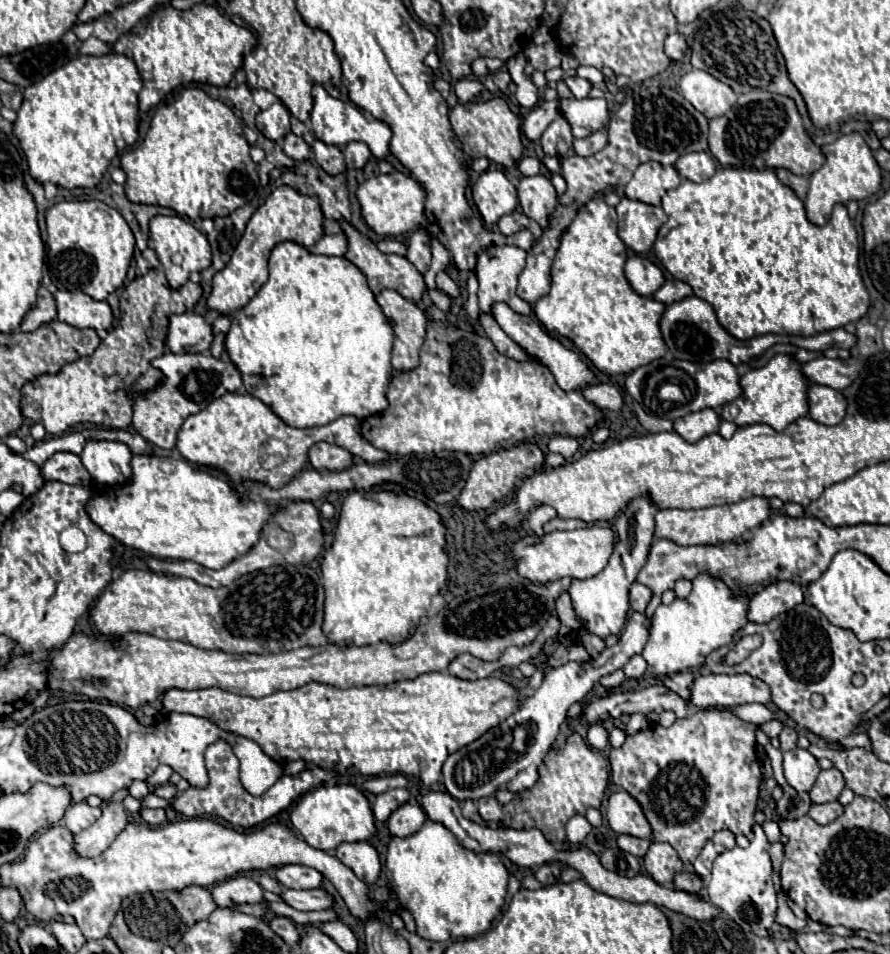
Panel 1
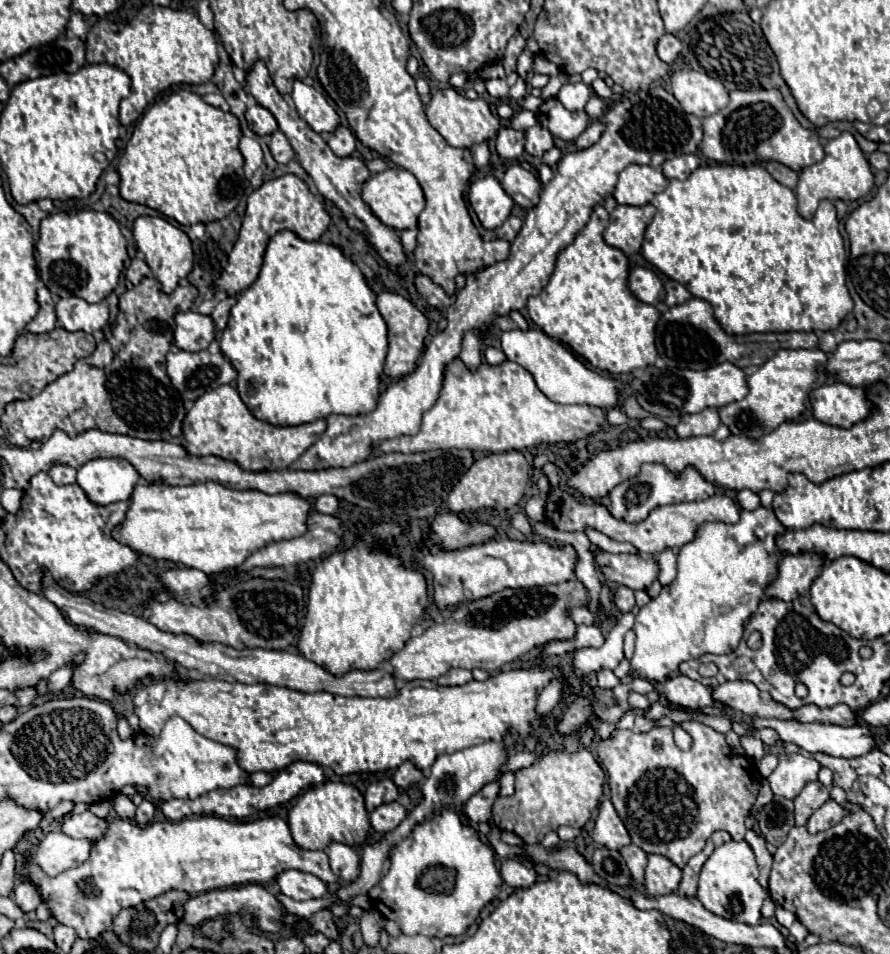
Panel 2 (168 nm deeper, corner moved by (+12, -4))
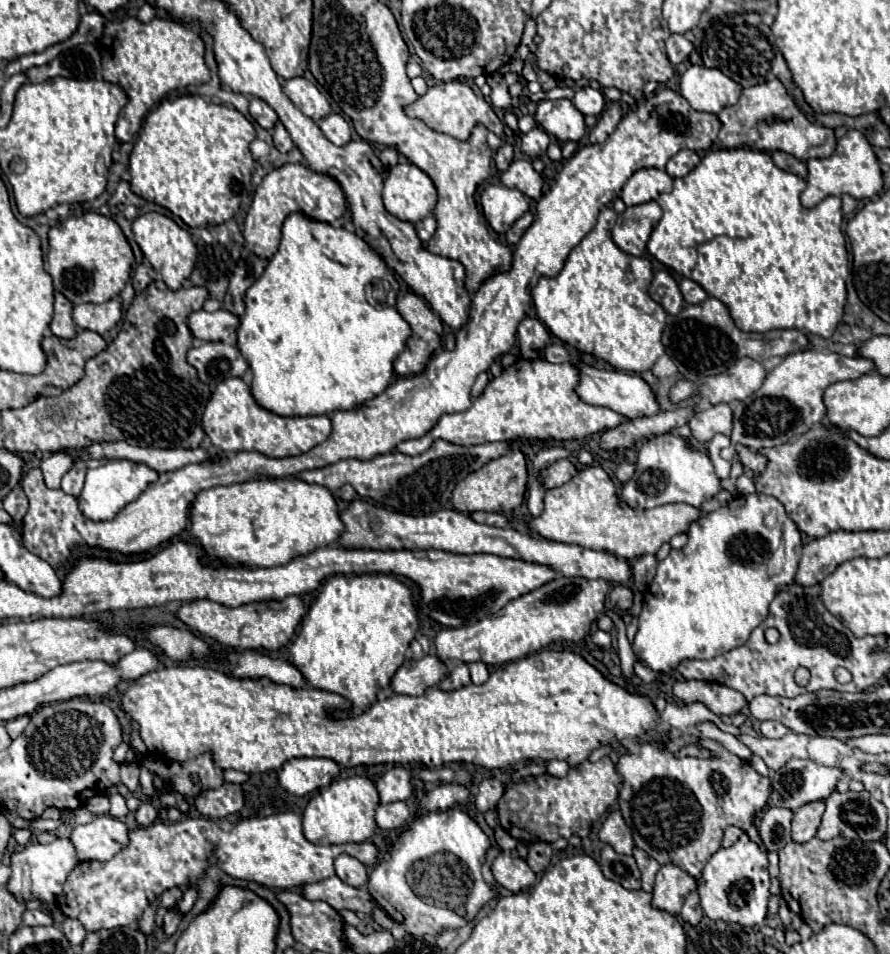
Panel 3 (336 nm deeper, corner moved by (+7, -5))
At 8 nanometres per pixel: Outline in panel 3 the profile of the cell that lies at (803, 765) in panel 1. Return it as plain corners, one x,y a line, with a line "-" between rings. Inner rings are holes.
791,759
785,767
771,775
771,805
797,811
811,801
825,801
833,791
843,771
823,767
809,759

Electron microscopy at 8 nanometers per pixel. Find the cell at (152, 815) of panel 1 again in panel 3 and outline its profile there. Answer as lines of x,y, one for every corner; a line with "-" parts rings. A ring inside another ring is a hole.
145,801
145,803
135,811
135,819
137,819
137,823
139,823
141,827
149,827
149,825
155,821
155,817
158,817
158,813
153,809
153,805
151,805
149,801

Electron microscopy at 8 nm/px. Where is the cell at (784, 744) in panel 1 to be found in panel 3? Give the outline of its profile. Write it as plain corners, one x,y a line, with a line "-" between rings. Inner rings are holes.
761,721
761,733
765,735
765,737
771,737
771,739
775,739
775,737
783,737
789,729
785,727
785,725
781,725
779,721

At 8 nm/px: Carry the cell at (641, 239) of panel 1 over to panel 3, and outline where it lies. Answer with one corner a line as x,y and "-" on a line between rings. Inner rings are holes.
655,201
627,207
617,217
617,223
613,227
615,245
629,255
641,257
645,253
649,235
659,219
661,219
661,207

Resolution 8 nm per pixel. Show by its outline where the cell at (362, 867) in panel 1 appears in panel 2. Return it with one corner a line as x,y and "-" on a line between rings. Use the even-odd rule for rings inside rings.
336,842
330,844
328,858
330,858
330,866
336,876
340,876
344,882
356,880
356,876
360,872
360,858
350,846
336,844

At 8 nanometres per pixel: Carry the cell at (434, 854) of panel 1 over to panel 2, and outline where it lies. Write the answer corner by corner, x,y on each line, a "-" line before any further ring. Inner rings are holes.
444,810
432,820
414,826
410,836
390,848
390,870
368,896
372,906
384,918
398,922
406,936
422,934
428,938
446,938
464,934
468,926
474,924
480,910
498,896
500,886
502,876
496,868
494,850
480,840
474,828
460,824
460,818
452,810
-
436,866
456,870
450,894
418,886
422,874

